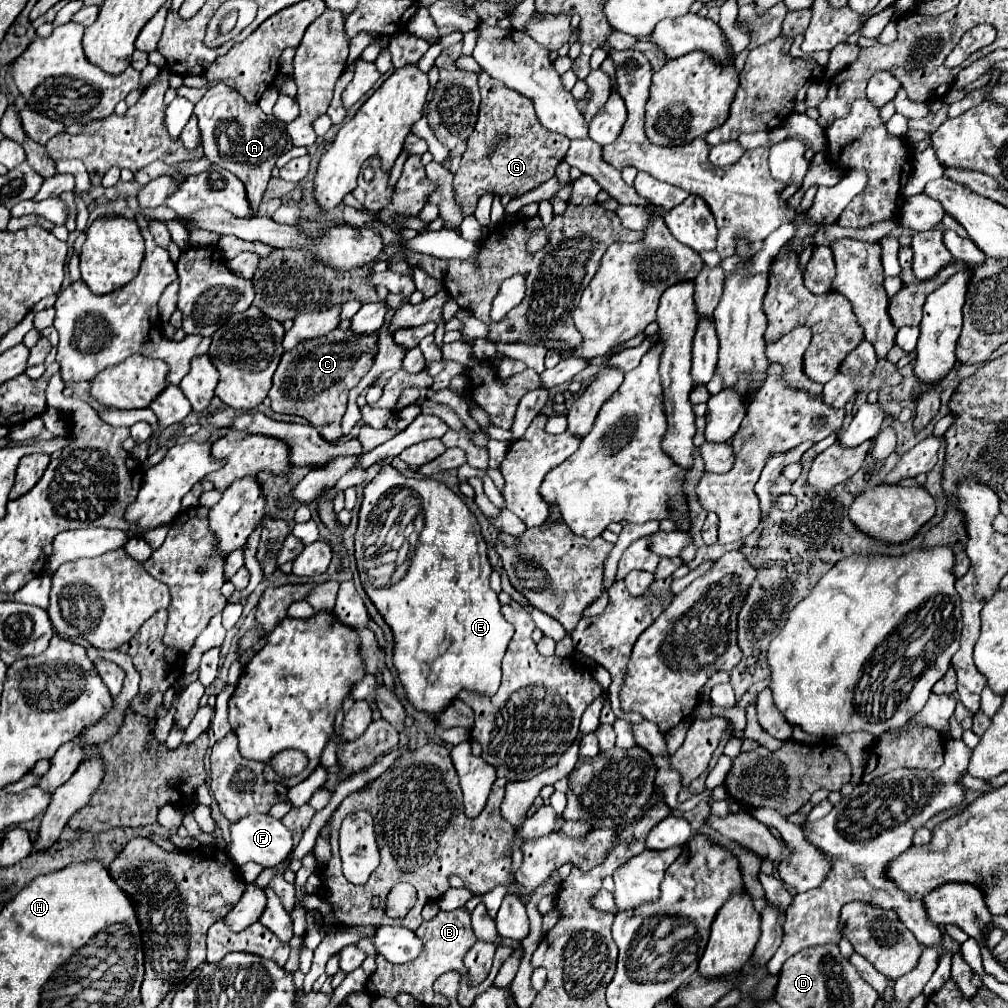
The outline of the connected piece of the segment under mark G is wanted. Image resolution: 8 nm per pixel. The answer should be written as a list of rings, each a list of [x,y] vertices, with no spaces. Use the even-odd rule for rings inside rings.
[[[489,73],[479,75],[481,87],[481,111],[473,135],[469,137],[467,151],[463,153],[461,165],[455,171],[453,193],[455,205],[463,217],[473,215],[481,195],[511,195],[513,199],[539,187],[555,175],[555,167],[561,163],[569,149],[569,139],[547,131],[537,115],[531,99],[503,87],[499,79]]]

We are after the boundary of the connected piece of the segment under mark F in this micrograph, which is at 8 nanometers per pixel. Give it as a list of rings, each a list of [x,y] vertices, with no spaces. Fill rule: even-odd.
[[[249,815],[231,825],[231,843],[227,853],[239,867],[247,861],[255,861],[263,867],[275,867],[287,859],[291,849],[293,849],[293,833],[281,821],[269,815]]]

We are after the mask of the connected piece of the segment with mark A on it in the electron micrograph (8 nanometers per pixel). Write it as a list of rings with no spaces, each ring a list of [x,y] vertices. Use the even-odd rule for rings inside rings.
[[[225,83],[209,87],[205,97],[195,105],[195,115],[199,117],[205,157],[211,163],[235,173],[245,183],[251,207],[257,209],[279,155],[293,149],[291,137],[287,135],[287,125],[273,115],[261,113],[257,105],[229,105],[229,87]]]

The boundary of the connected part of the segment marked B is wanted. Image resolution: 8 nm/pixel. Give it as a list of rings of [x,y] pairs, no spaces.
[[[459,907],[455,911],[439,911],[431,921],[423,921],[421,927],[417,929],[417,935],[423,939],[423,953],[403,965],[393,965],[387,963],[381,955],[377,955],[377,971],[371,975],[369,983],[367,983],[367,991],[373,997],[397,997],[397,993],[411,993],[417,1001],[421,1001],[423,1005],[448,1006],[449,999],[445,999],[443,995],[437,995],[433,991],[433,981],[449,971],[449,969],[457,969],[463,973],[463,957],[465,953],[475,945],[475,933],[471,929],[471,913],[465,907]]]

